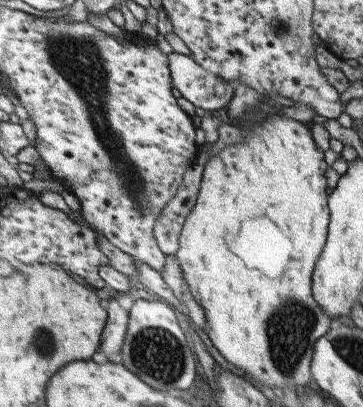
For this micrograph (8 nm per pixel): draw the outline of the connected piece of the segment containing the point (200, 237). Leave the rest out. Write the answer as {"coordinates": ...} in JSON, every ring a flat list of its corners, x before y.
{"coordinates":[[271,114,266,117,263,123,255,125,251,129,245,129,245,131,241,130,241,134,243,142,225,146,225,149,211,153,204,165,197,202,183,226,176,256,181,264,182,275,191,295,205,312,206,322,203,331,209,336,211,345,217,349,219,354,221,353,231,365,248,372,248,378,245,379,249,382,261,383,261,385,267,385,270,388,278,387,282,390,285,387,291,387,293,390,297,387,309,387,312,372,309,371,309,367,312,367,311,363,314,359,315,341,323,338,329,332,329,325,331,325,330,317,319,307,312,296,311,289,313,270,325,247,330,222,330,211,327,209,327,179,325,179,327,165,323,159,324,151,317,149,317,145,311,139,309,129,303,123,294,121,292,115,287,117]]}

